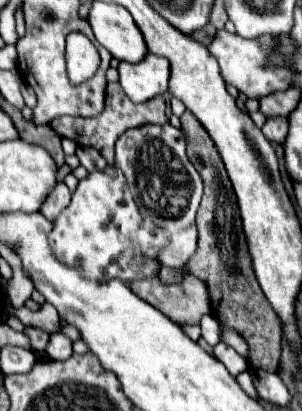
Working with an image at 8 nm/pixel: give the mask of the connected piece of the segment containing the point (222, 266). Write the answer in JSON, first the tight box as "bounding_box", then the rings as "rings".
{"bounding_box":[159,112,281,372],"rings":[[[185,112],[181,116],[181,130],[187,140],[187,156],[195,164],[197,172],[203,178],[205,194],[197,212],[197,228],[199,228],[199,248],[195,256],[187,262],[187,270],[171,272],[169,268],[161,268],[159,276],[161,282],[179,282],[183,274],[195,274],[199,276],[211,294],[213,310],[217,310],[221,302],[221,316],[217,320],[221,324],[227,324],[235,328],[249,344],[251,362],[255,368],[275,372],[281,356],[281,332],[279,332],[279,320],[275,320],[275,312],[271,312],[271,304],[267,304],[267,298],[263,296],[253,268],[251,268],[251,256],[247,252],[247,244],[243,240],[243,228],[239,220],[239,208],[235,200],[235,192],[231,188],[229,176],[223,168],[223,162],[219,160],[219,154],[215,152],[215,144],[211,144],[207,132],[203,132],[199,120]]]}

